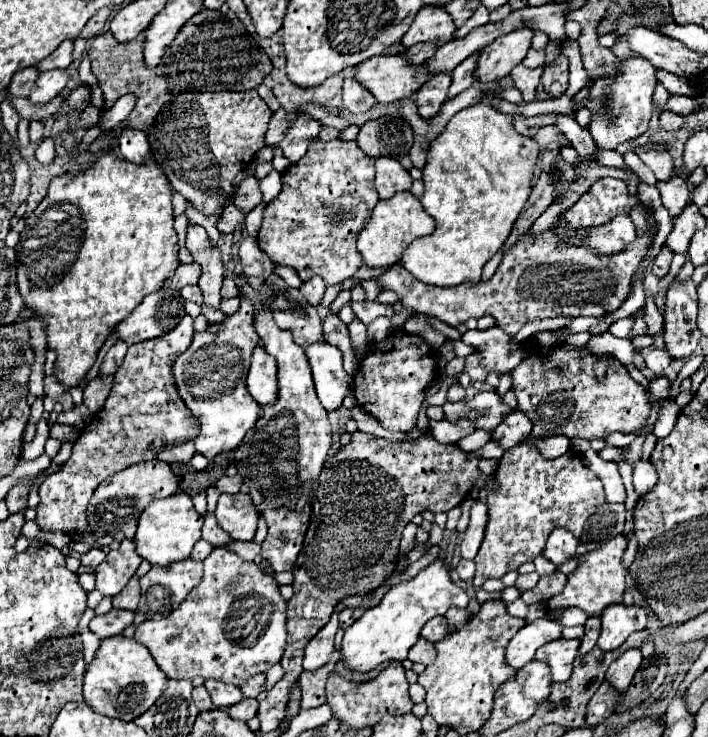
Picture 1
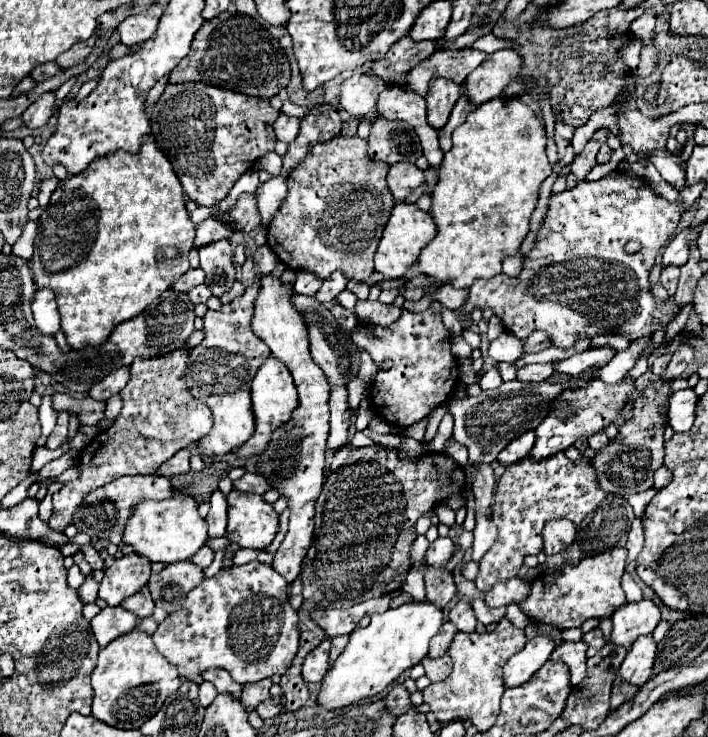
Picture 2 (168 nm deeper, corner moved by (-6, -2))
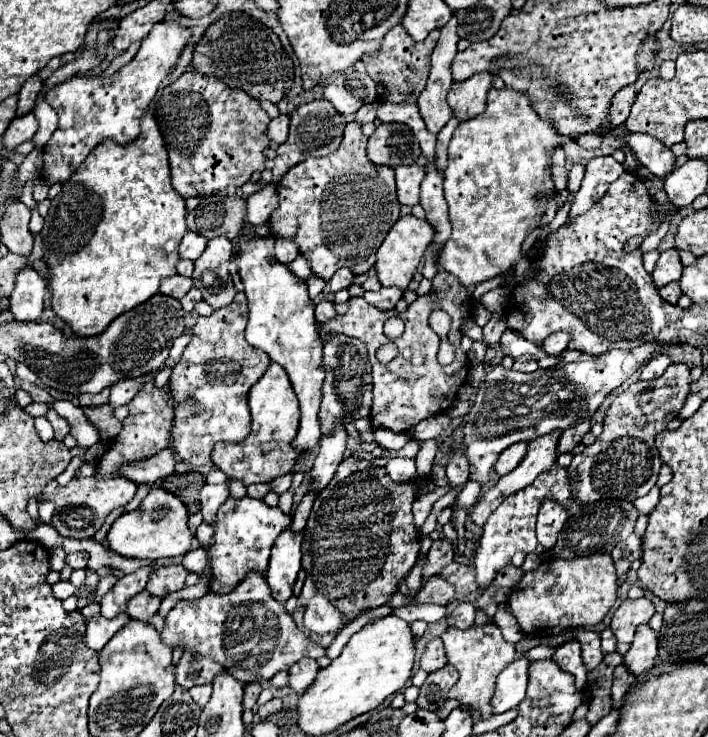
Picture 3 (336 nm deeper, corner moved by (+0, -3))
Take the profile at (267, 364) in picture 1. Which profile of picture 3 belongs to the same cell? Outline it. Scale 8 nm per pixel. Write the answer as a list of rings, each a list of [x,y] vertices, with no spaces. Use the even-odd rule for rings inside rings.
[[[272,363],[268,371],[260,377],[260,381],[250,389],[248,405],[252,413],[250,435],[240,443],[218,443],[212,451],[212,461],[226,473],[230,481],[238,479],[244,485],[270,483],[276,477],[292,473],[298,457],[302,455],[300,449],[292,447],[292,439],[298,433],[300,407],[288,375],[280,365]]]

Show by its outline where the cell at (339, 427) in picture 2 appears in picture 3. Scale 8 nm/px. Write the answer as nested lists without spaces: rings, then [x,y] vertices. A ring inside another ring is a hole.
[[[342,425],[336,427],[334,433],[324,435],[320,439],[320,453],[318,453],[314,467],[310,471],[310,479],[312,479],[310,491],[314,495],[318,495],[330,483],[330,479],[334,477],[340,461],[344,459],[346,439],[348,439],[348,435],[346,435],[346,429]]]

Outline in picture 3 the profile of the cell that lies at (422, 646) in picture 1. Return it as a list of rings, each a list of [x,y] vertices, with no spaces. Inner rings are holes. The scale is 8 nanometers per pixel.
[[[446,665],[444,669],[438,669],[428,675],[426,683],[420,687],[420,695],[416,699],[416,705],[420,709],[438,711],[440,703],[448,701],[448,691],[456,685],[458,673],[452,665]]]

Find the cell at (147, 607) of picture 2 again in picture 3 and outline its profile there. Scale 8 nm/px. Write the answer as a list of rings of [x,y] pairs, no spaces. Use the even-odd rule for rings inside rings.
[[[142,591],[132,599],[132,603],[128,603],[126,613],[138,621],[150,621],[152,615],[158,613],[160,603],[162,603],[162,597],[152,597],[148,591]]]

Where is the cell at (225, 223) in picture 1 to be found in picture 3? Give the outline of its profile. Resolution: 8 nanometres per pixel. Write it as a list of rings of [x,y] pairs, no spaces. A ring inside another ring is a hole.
[[[188,231],[180,243],[180,257],[182,259],[190,259],[190,261],[196,261],[202,251],[204,251],[204,245],[206,245],[206,239],[198,233],[192,233]]]

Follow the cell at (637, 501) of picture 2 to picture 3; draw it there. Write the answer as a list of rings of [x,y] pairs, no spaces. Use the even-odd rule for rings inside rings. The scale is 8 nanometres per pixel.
[[[654,487],[648,495],[644,495],[644,497],[636,499],[636,501],[634,501],[634,507],[636,507],[640,513],[648,515],[648,513],[658,505],[658,501],[660,501],[660,489],[658,489],[658,487]]]

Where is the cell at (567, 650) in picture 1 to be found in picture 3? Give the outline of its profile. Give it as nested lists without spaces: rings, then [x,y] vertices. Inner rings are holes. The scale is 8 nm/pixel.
[[[570,639],[562,647],[558,647],[556,653],[552,655],[552,659],[560,665],[560,669],[566,669],[568,673],[572,673],[576,677],[576,687],[578,689],[584,687],[588,671],[586,671],[584,663],[582,663],[582,657],[580,657],[580,643],[578,643],[578,639]]]

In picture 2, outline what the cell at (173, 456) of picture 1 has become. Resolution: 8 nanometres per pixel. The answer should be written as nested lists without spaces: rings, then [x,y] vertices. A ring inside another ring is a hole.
[[[182,448],[178,454],[174,454],[168,462],[164,462],[158,468],[158,474],[162,476],[176,476],[176,474],[184,474],[190,470],[190,450]]]

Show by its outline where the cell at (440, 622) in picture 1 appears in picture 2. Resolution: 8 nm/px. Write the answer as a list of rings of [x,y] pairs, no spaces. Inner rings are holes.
[[[444,622],[442,630],[440,630],[432,640],[430,640],[430,652],[428,652],[428,654],[430,654],[432,658],[444,656],[456,632],[458,632],[458,628],[456,628],[452,622]]]

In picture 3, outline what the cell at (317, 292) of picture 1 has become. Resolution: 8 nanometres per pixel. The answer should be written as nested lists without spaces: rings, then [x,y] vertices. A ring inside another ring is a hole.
[[[342,267],[342,269],[338,269],[338,271],[334,273],[334,277],[326,283],[324,293],[326,293],[326,295],[336,293],[336,291],[340,291],[340,289],[350,287],[352,283],[354,283],[354,273],[352,273],[348,267]]]

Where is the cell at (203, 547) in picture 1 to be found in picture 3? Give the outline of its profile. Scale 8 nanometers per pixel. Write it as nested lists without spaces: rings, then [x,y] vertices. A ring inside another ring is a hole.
[[[200,547],[188,551],[188,553],[184,555],[184,559],[182,559],[182,565],[184,565],[190,573],[196,573],[196,575],[202,575],[206,563],[208,563],[208,555],[206,555],[206,551],[200,549]]]

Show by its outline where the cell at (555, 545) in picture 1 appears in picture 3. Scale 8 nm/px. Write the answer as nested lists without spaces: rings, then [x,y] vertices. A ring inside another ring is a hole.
[[[546,497],[542,501],[542,507],[538,511],[538,523],[536,523],[536,535],[538,541],[544,549],[552,549],[560,529],[564,527],[566,521],[566,509],[562,505],[558,505],[552,497]]]

